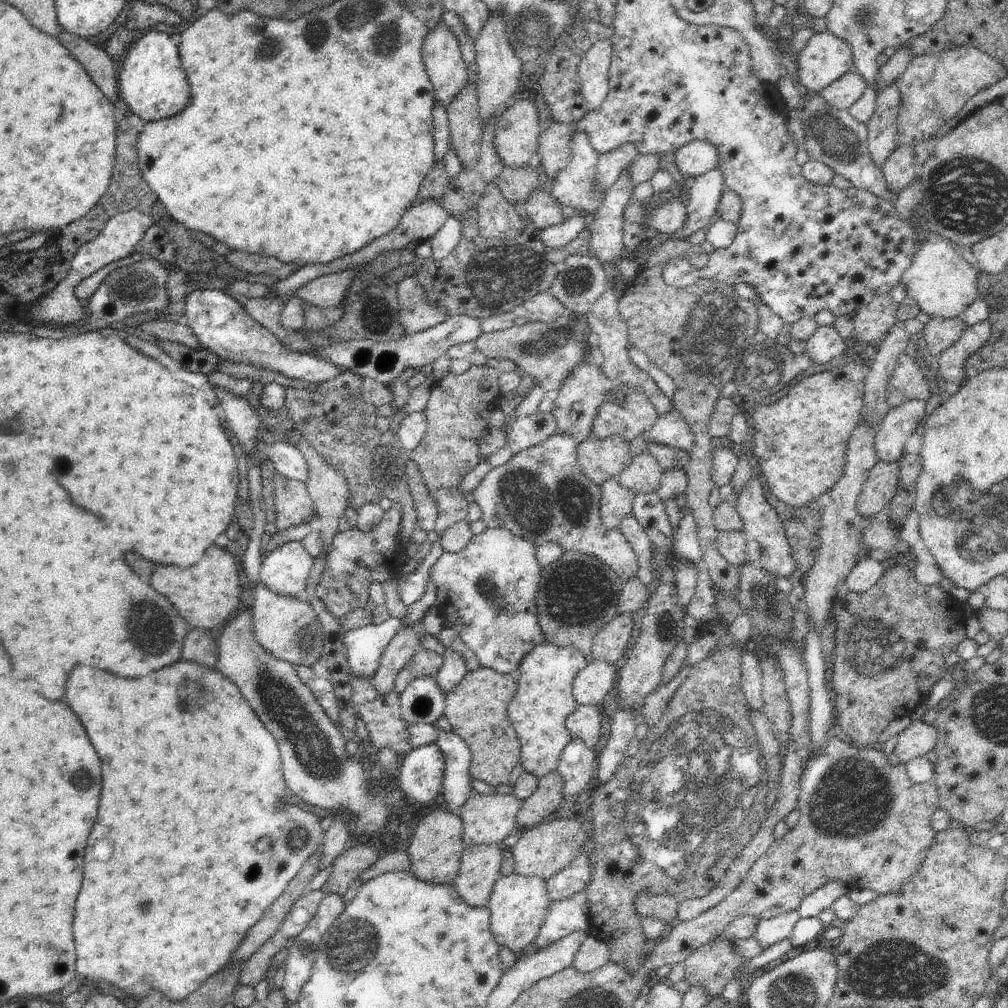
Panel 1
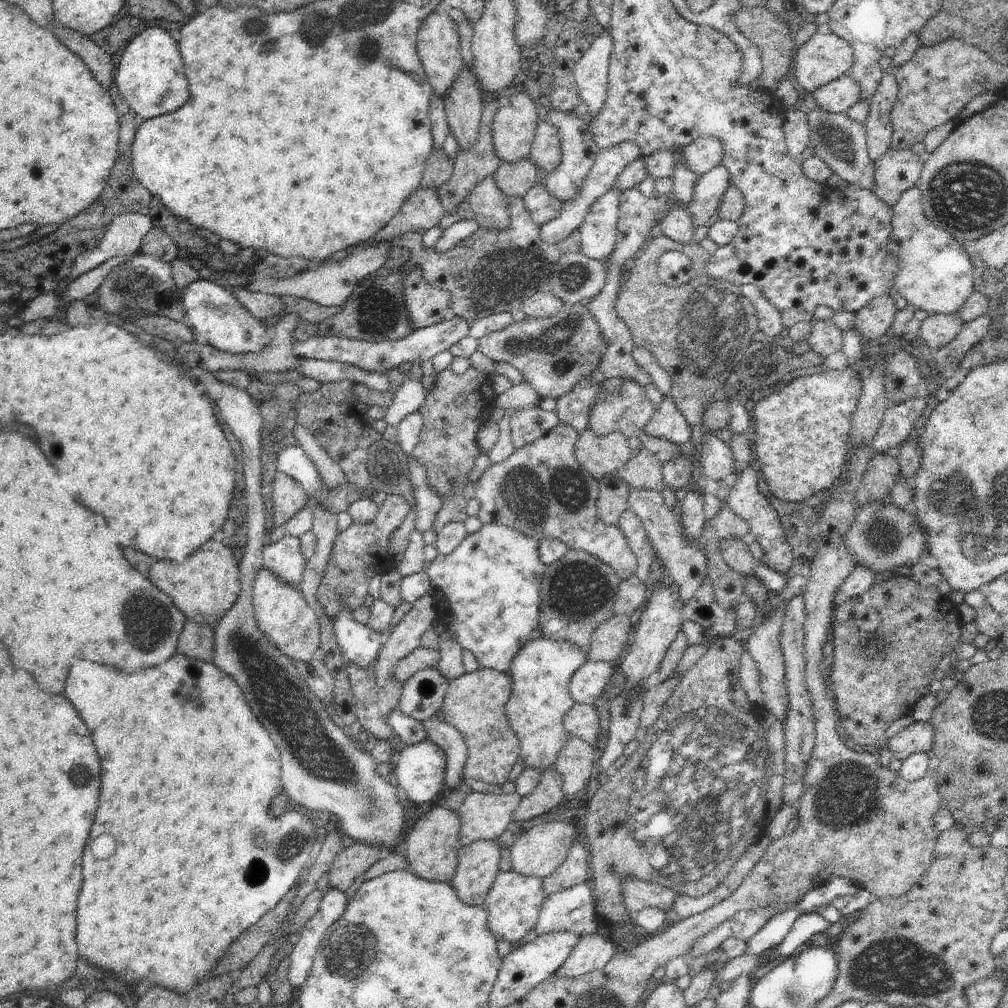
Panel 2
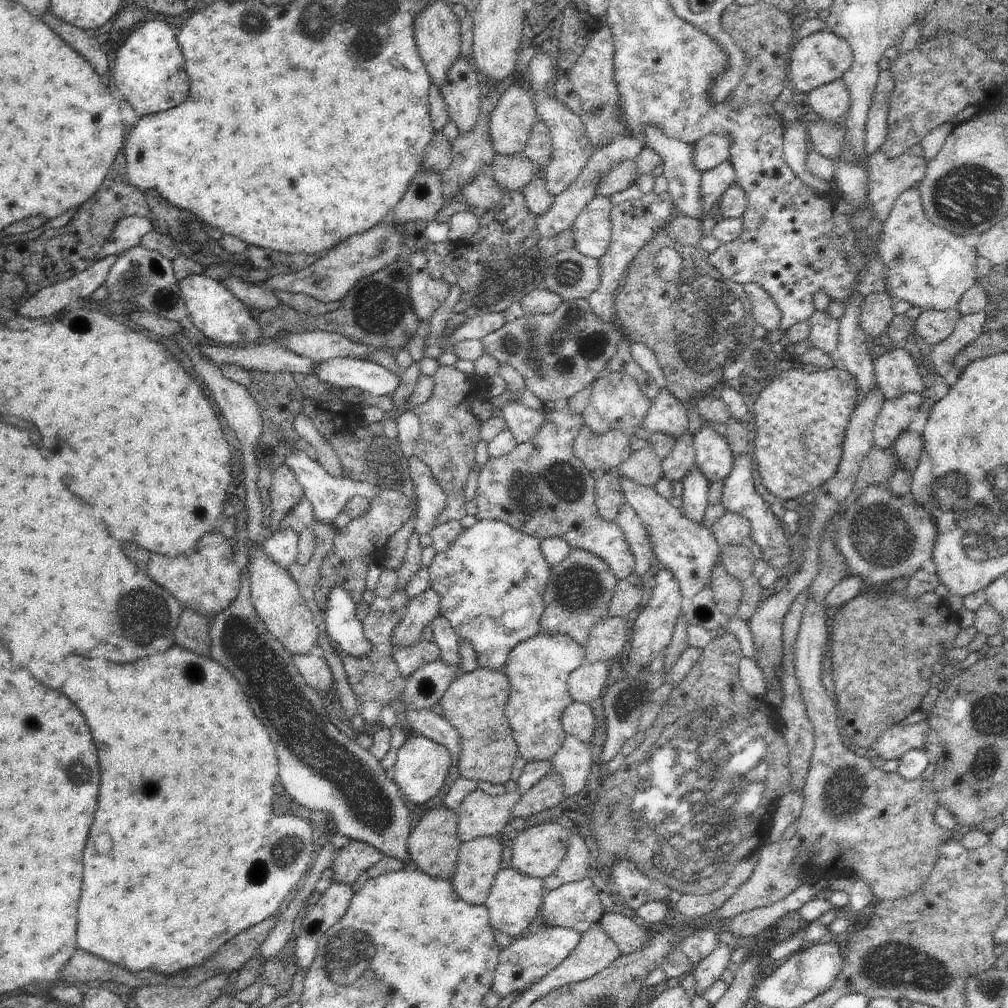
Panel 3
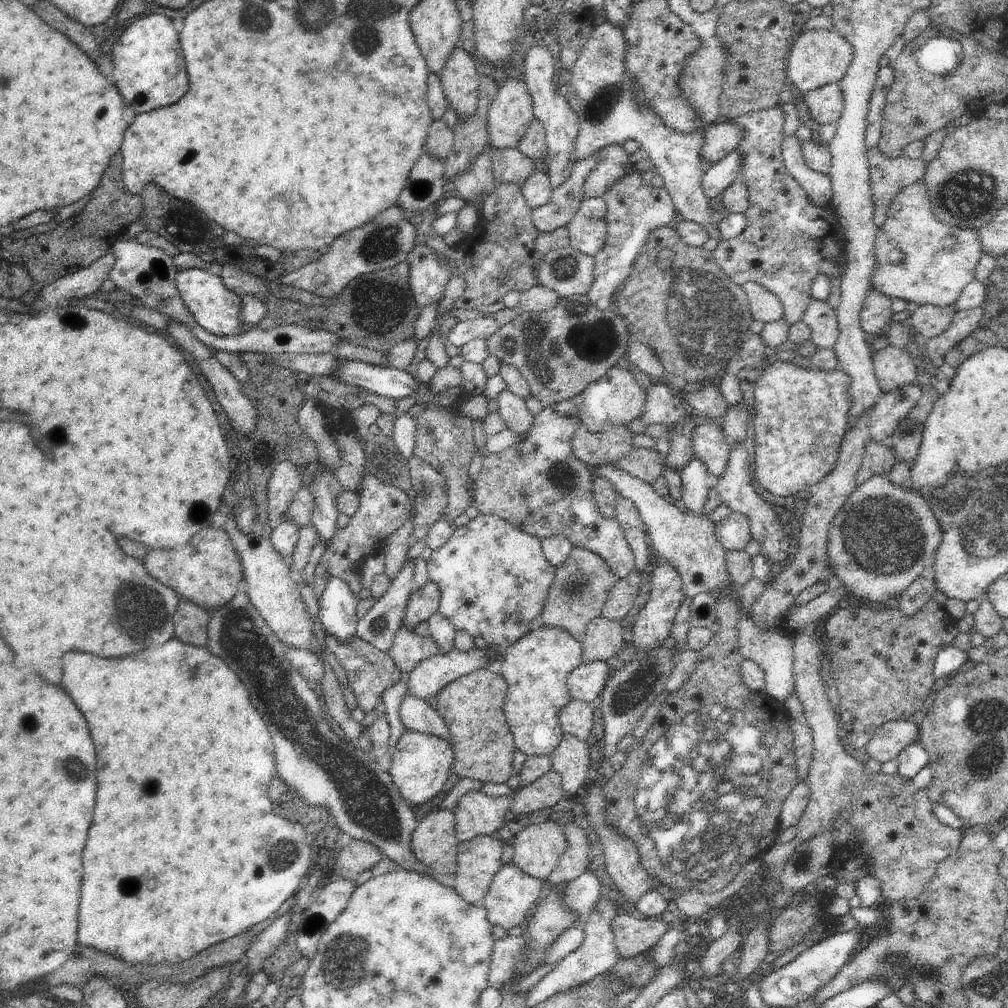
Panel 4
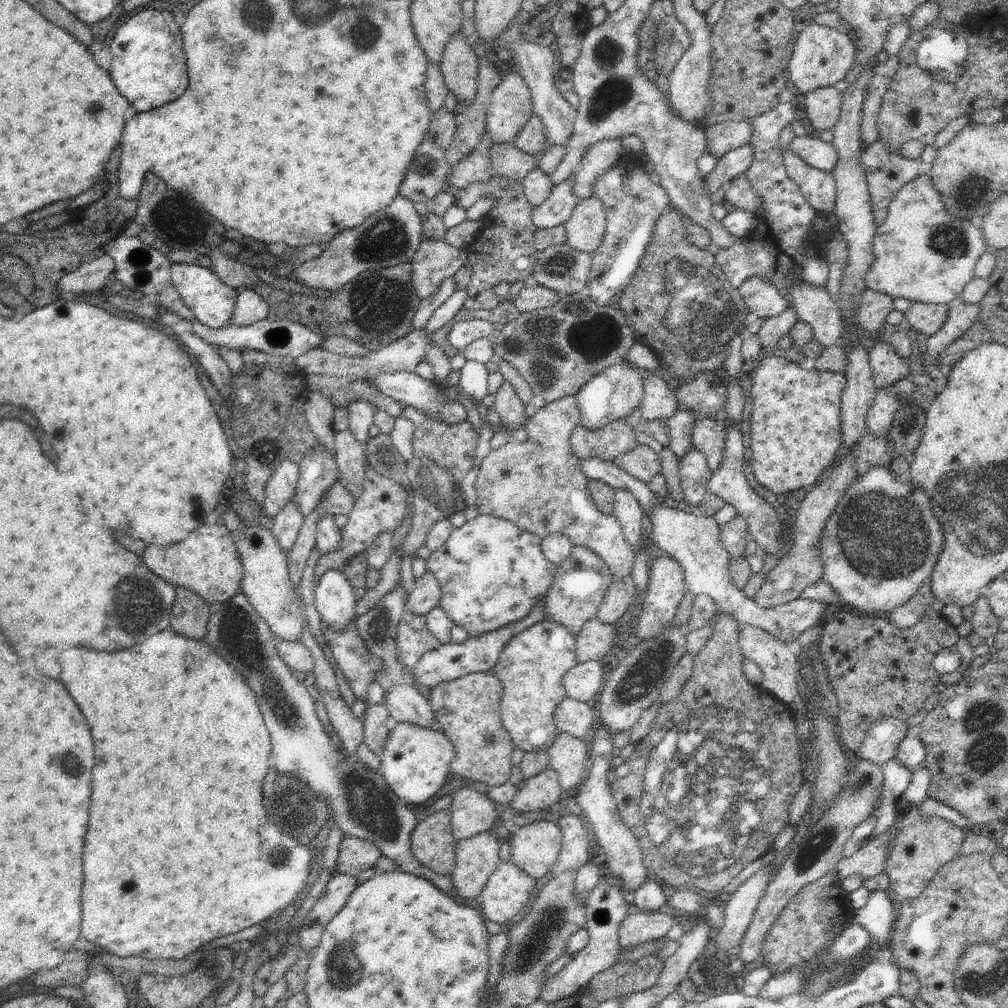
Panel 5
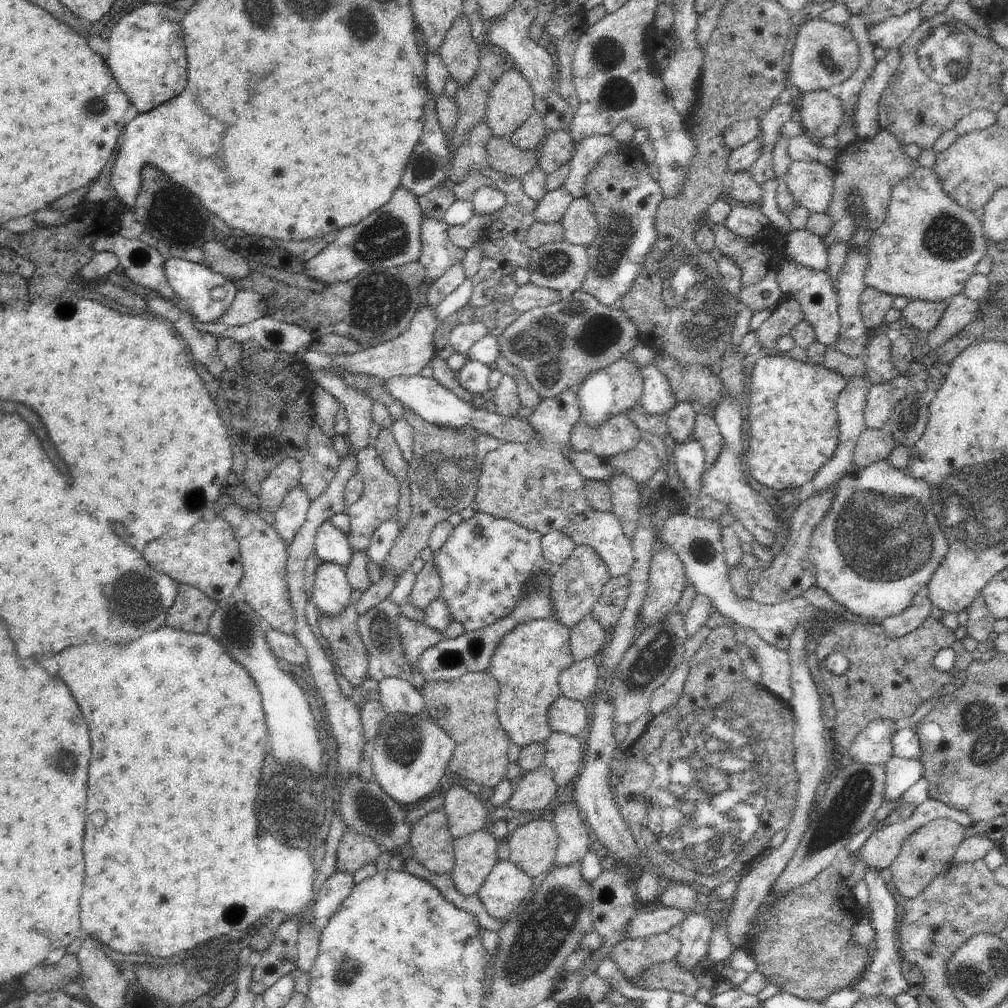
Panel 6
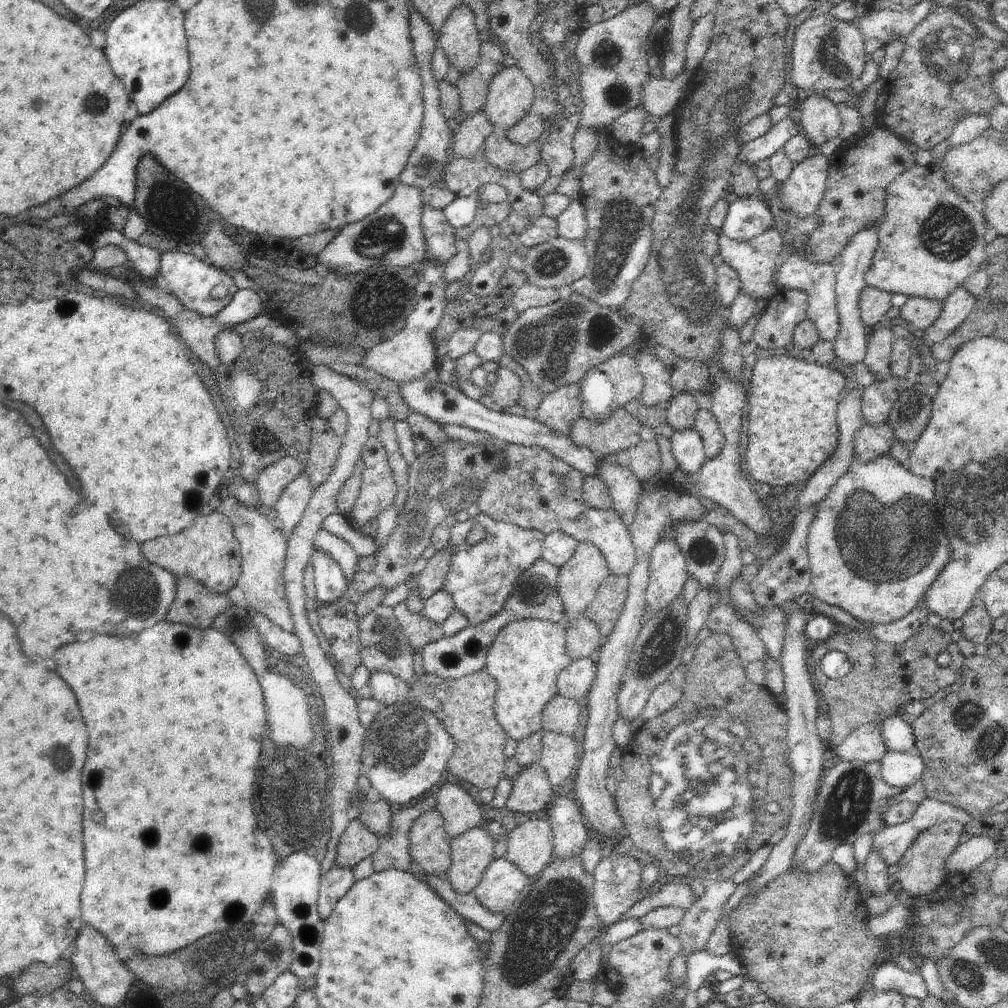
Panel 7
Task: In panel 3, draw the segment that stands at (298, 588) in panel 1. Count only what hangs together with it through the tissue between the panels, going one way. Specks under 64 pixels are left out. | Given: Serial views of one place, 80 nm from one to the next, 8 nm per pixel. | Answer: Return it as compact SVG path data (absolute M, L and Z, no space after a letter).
M279 530L266 537L264 542L264 552L270 556L274 562L278 562L284 570L287 570L296 563L298 557L299 533L296 530Z

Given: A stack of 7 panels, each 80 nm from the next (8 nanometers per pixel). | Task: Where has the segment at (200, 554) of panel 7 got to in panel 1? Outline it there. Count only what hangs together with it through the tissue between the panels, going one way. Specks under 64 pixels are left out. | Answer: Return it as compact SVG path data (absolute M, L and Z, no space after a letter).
M214 544L196 564L188 568L176 570L176 566L160 566L152 574L152 588L166 596L190 628L210 631L214 626L228 622L234 612L241 608L243 589L238 575L237 556L234 550L222 549Z

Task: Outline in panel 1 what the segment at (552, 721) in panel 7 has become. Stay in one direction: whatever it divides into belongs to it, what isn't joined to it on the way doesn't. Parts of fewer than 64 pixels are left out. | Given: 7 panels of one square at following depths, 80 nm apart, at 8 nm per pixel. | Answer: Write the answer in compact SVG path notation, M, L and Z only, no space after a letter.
M578 705L573 714L566 718L565 726L573 737L579 737L588 747L595 750L601 744L600 731L604 718L596 705Z

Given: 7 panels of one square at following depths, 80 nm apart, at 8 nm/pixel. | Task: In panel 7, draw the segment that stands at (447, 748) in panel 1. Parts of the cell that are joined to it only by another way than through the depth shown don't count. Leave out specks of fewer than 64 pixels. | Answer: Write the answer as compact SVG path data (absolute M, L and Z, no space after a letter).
M377 672L370 674L368 686L372 688L373 698L382 708L391 705L400 705L412 702L410 683L403 682L390 672Z

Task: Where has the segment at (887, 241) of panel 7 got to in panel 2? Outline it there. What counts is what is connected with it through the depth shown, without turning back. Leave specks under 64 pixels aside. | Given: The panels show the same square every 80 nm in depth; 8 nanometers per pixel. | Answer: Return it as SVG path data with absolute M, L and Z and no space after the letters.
M917 187L906 190L898 198L893 207L891 224L892 235L886 248L900 262L893 293L929 314L959 312L968 296L975 292L975 280L979 277L963 243L928 222L921 209L921 193Z

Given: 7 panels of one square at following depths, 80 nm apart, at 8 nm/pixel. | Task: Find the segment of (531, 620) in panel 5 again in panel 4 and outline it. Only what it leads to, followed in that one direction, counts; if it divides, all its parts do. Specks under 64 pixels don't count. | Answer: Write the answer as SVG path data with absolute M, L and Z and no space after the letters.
M452 648L450 652L437 653L422 660L409 674L408 692L429 701L432 696L436 697L444 686L470 672L488 668L496 659L499 659L496 652L480 648L468 651Z

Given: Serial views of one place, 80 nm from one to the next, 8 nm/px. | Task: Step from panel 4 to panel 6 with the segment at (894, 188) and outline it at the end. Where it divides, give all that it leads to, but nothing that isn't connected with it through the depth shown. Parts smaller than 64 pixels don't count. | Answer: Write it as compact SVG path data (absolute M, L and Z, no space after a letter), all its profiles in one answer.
M879 131L871 140L856 140L846 148L837 148L836 175L833 178L833 196L826 213L833 219L834 225L829 233L822 238L825 247L829 248L838 242L850 242L856 234L858 218L850 210L852 199L856 196L862 200L864 214L862 218L868 222L868 230L876 231L886 219L888 204L891 200L892 188L897 186L908 174L912 174L919 164L916 159L908 156L905 147L890 132Z

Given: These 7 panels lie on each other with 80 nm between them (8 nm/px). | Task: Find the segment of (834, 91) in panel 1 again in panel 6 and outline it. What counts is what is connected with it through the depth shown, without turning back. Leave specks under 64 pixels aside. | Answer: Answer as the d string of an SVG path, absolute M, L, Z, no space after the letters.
M828 89L804 94L802 110L797 114L803 130L820 142L825 137L834 136L842 124L844 110L838 96L832 96Z

